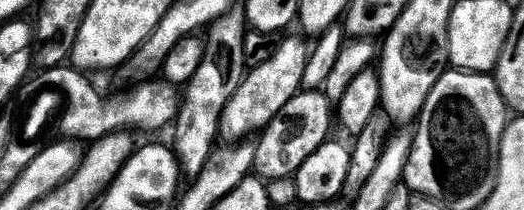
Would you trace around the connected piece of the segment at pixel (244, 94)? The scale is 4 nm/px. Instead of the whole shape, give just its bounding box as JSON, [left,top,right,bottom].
[219,42,309,144]

